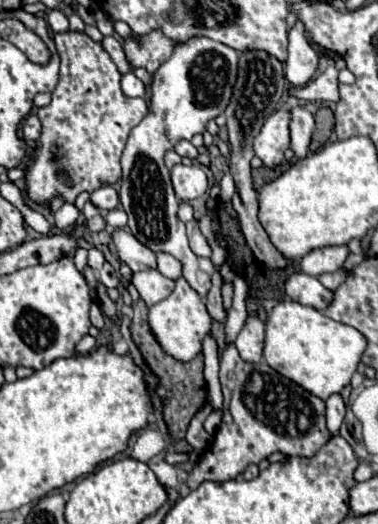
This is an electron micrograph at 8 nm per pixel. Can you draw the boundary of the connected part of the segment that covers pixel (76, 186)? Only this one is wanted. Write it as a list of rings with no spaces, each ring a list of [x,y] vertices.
[[[65,31],[55,35],[55,45],[61,55],[61,73],[59,85],[51,93],[51,103],[37,111],[41,121],[41,137],[35,143],[35,151],[27,159],[25,173],[25,193],[37,205],[49,207],[55,197],[63,197],[67,203],[75,203],[75,199],[87,191],[93,193],[101,185],[113,185],[121,179],[119,157],[125,149],[129,131],[139,125],[139,121],[147,115],[145,99],[125,97],[121,91],[121,73],[111,61],[109,53],[101,47],[101,43],[87,37],[85,31]]]

